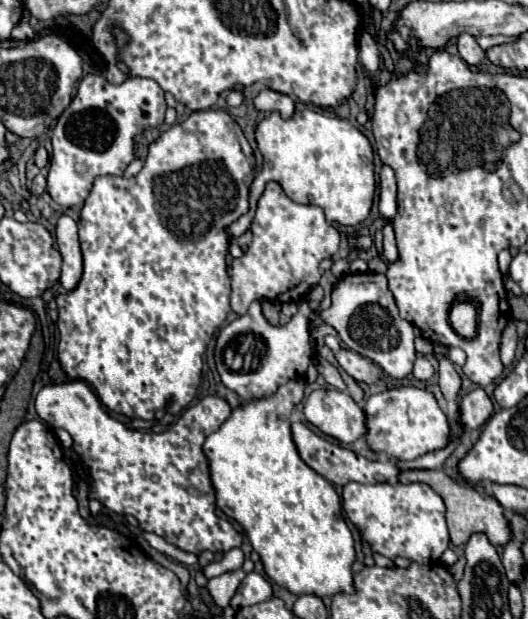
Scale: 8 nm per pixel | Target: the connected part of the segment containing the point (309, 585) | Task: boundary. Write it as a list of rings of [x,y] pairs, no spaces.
[[[292,379],[292,381],[284,383],[284,385],[276,391],[276,395],[270,395],[270,397],[266,397],[266,399],[252,401],[252,403],[248,403],[248,405],[242,405],[242,407],[234,409],[232,415],[222,423],[222,427],[220,427],[218,431],[214,431],[214,433],[206,439],[206,443],[204,443],[204,453],[206,453],[206,457],[210,459],[210,477],[212,477],[212,485],[214,485],[214,489],[216,489],[218,507],[220,507],[228,517],[236,519],[236,521],[244,527],[244,531],[246,531],[246,535],[248,535],[248,539],[250,539],[254,551],[260,555],[260,559],[262,559],[262,563],[264,563],[266,575],[268,575],[278,587],[284,587],[284,589],[288,589],[288,591],[294,593],[294,595],[316,595],[316,597],[324,599],[324,597],[332,597],[332,595],[336,595],[336,593],[352,593],[352,591],[354,591],[352,563],[354,563],[354,559],[356,559],[356,553],[354,553],[354,539],[352,539],[352,533],[350,533],[350,529],[346,527],[344,517],[342,517],[340,497],[338,497],[336,489],[332,487],[330,481],[326,481],[322,475],[318,475],[314,469],[310,469],[310,467],[300,459],[300,455],[298,455],[298,451],[296,451],[296,445],[294,445],[294,441],[292,441],[290,413],[292,413],[294,405],[298,405],[298,403],[302,401],[302,397],[304,397],[304,383],[298,381],[298,379]]]

